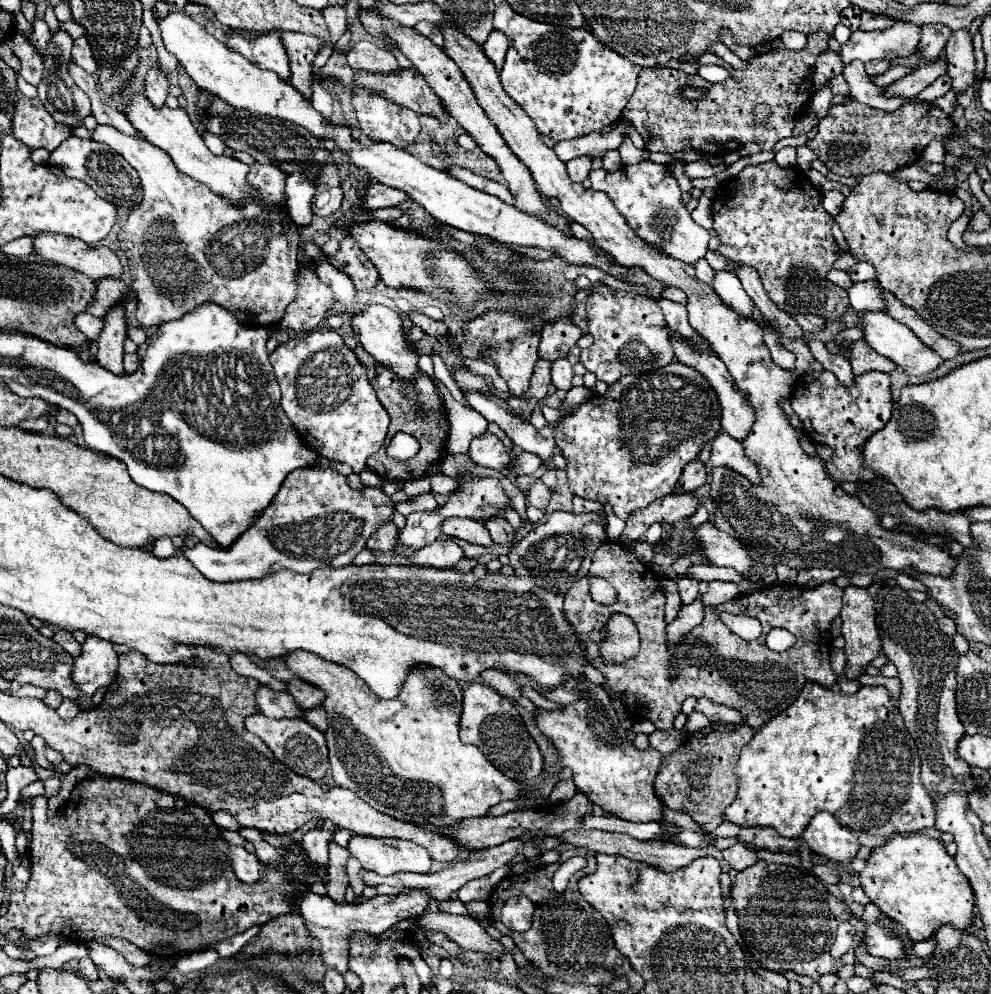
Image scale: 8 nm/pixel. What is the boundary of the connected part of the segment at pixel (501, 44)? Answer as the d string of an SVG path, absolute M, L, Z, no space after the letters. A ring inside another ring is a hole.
M493 30L481 48L483 48L485 56L495 64L495 68L501 70L501 68L503 68L505 54L507 54L507 48L509 48L509 40L507 40L507 36L505 36L503 32Z

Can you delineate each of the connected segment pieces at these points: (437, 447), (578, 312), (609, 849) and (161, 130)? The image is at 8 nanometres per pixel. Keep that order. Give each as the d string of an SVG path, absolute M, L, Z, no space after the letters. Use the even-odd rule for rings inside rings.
M383 366L377 368L377 374L371 380L371 386L377 392L379 402L383 404L383 408L391 416L391 426L389 426L387 442L395 436L395 432L407 432L407 434L411 434L411 436L415 436L419 440L421 448L419 448L419 452L417 452L415 458L405 460L405 462L397 462L393 458L389 458L383 450L379 450L379 452L375 452L373 456L367 458L367 466L373 468L383 480L415 480L415 478L425 476L427 468L433 466L433 464L437 464L443 458L441 452L445 448L445 424L447 424L447 420L443 418L443 398L437 392L437 386L425 374L421 374L419 380L413 386L405 384L391 370L387 372L387 368L383 368ZM419 396L421 396L421 402L423 402L421 408L417 406Z
M579 290L575 296L575 306L571 312L571 322L577 324L583 332L587 332L587 314L585 314L585 302L587 302L589 290Z
M579 828L579 830L567 830L563 836L563 842L569 842L569 844L575 844L575 846L581 846L593 854L619 854L619 856L625 856L629 860L635 860L635 862L643 862L647 866L653 866L653 868L659 868L663 872L673 872L673 870L679 870L679 868L685 868L687 864L691 864L691 860L697 860L697 858L703 858L703 856L713 856L719 860L721 864L721 870L723 872L729 872L729 864L723 860L721 852L715 848L715 846L707 846L707 848L687 848L687 846L677 846L673 842L659 842L659 840L651 840L651 842L641 842L629 834L617 834L617 832L605 832L605 830L587 830L587 828Z
M133 94L133 98L123 106L123 114L125 118L133 124L133 128L143 136L147 138L149 144L161 148L163 152L169 154L169 158L173 160L173 164L177 166L177 170L185 172L187 176L207 184L215 194L219 196L225 196L227 200L231 200L233 204L243 204L243 202L249 202L251 198L257 198L257 190L253 186L247 184L247 172L249 172L249 166L235 160L235 158L229 158L229 156L217 156L213 154L201 134L195 130L191 118L187 116L185 110L177 108L177 110L171 110L167 106L163 108L155 108L147 96L143 94Z

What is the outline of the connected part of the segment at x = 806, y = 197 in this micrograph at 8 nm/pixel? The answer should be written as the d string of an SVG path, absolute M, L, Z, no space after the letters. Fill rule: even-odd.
M775 160L767 164L749 164L737 176L733 176L727 184L721 184L715 190L715 200L711 204L713 212L713 230L717 232L721 244L717 248L727 260L737 264L753 266L767 292L771 292L771 284L787 284L783 310L792 313L807 313L819 315L827 320L837 320L849 308L847 292L833 282L829 282L827 274L833 268L833 262L839 258L841 248L837 246L831 226L833 216L829 216L823 208L821 192L811 184L807 174L799 168L781 168Z

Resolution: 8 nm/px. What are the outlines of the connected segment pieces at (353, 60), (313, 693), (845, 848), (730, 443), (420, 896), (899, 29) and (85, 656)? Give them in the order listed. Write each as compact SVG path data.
M357 42L347 52L347 64L353 70L365 70L371 74L391 74L399 70L399 64L391 50L383 50L381 46L371 42Z
M295 678L293 682L289 682L289 690L287 690L287 692L289 692L289 694L295 698L295 702L297 702L299 706L303 706L305 710L307 710L307 708L319 708L319 706L323 704L323 700L325 700L325 694L319 692L317 686L307 684L307 682L303 682L301 678Z
M829 812L813 816L801 838L815 854L839 864L849 864L861 846L857 832L845 830Z
M719 432L713 440L713 450L711 450L711 464L713 466L727 466L741 476L745 476L751 484L761 484L759 476L759 466L755 466L743 452L741 442L733 440L727 432Z
M411 890L399 896L375 896L371 900L365 900L361 904L337 904L329 896L317 896L313 892L307 892L295 900L295 912L299 912L309 928L309 932L321 942L323 962L329 968L335 968L341 976L349 972L349 936L355 932L367 932L367 934L383 934L387 928L395 926L401 920L407 920L411 916L421 914L427 908L427 902L431 898L423 890Z
M895 22L887 30L857 30L851 34L849 42L841 46L841 56L845 58L845 64L853 60L905 60L915 54L915 48L919 46L919 36L921 28L907 22Z
M89 636L83 644L83 654L75 658L75 666L71 672L71 678L75 680L75 686L81 690L81 696L75 700L79 710L91 710L93 702L91 696L99 686L111 684L117 676L117 654L113 650L113 644L105 640L97 640L95 636Z

